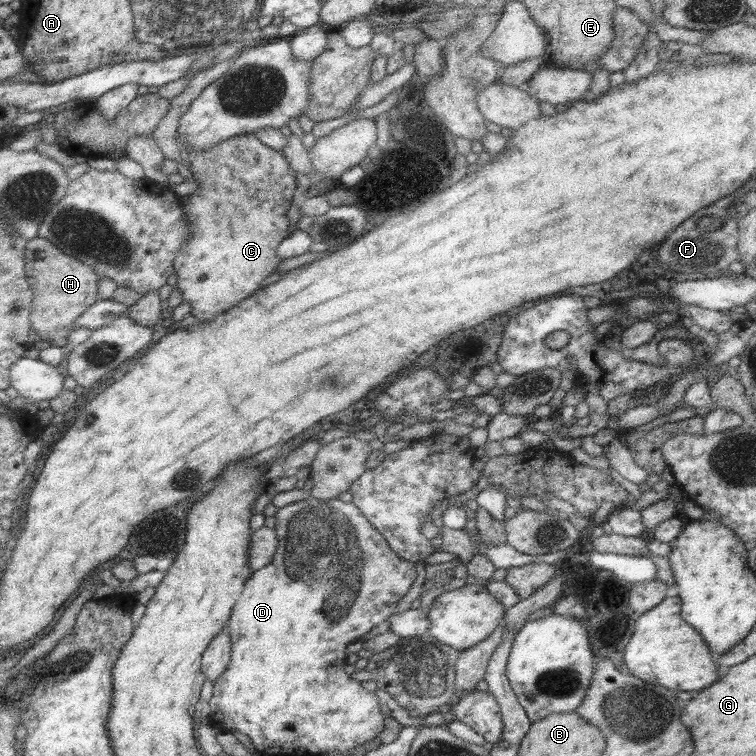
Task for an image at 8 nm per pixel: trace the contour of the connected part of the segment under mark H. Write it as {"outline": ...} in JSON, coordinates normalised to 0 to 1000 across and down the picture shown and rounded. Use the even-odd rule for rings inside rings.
{"outline":[[[48,313],[36,320],[32,331],[34,368],[45,388],[45,397],[40,417],[41,434],[45,435],[56,450],[65,450],[69,456],[87,458],[89,446],[98,437],[97,426],[118,405],[122,405],[131,394],[130,374],[131,362],[107,344],[82,333],[75,325],[62,316]]]}

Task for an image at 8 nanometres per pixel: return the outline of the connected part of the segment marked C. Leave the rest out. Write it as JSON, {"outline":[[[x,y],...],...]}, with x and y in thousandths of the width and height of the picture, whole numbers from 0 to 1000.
{"outline":[[[320,176],[299,187],[282,190],[275,196],[251,197],[250,224],[255,230],[261,249],[255,257],[235,259],[246,283],[246,296],[253,316],[241,323],[230,343],[231,361],[235,362],[230,380],[239,384],[242,397],[251,399],[254,410],[263,426],[288,418],[323,398],[327,392],[344,384],[347,370],[370,349],[365,333],[368,325],[382,310],[384,295],[378,280],[386,270],[386,259],[393,251],[390,225],[384,220],[372,200],[362,198],[351,190],[337,176]]]}

